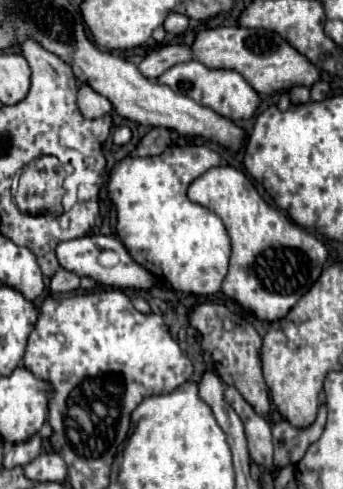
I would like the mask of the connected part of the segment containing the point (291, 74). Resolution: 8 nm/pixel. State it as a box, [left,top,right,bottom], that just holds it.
[192,26,318,94]

